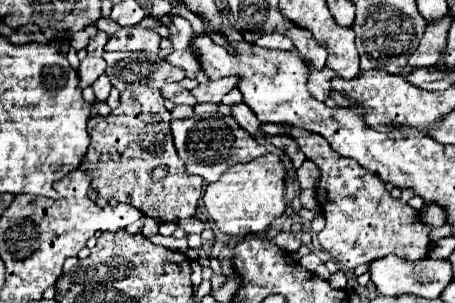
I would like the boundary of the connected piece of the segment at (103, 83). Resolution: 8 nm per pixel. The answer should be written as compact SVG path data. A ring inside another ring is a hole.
M102 74L96 82L94 82L94 94L96 94L96 102L106 102L108 96L110 96L110 90L112 90L112 84L108 80L106 74Z

